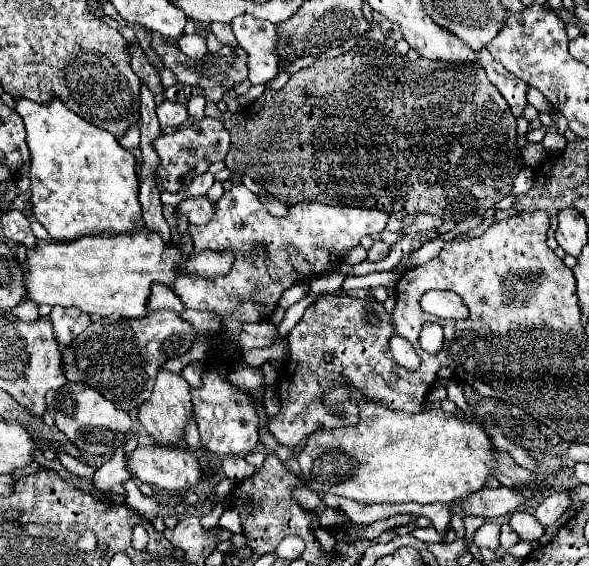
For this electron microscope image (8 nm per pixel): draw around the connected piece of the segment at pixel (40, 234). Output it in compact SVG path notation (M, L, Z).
M24 209L22 213L24 213L24 215L26 215L28 219L30 219L30 226L32 232L38 240L47 240L47 241L53 240L53 238L48 234L46 229L34 217L30 217L28 209Z

